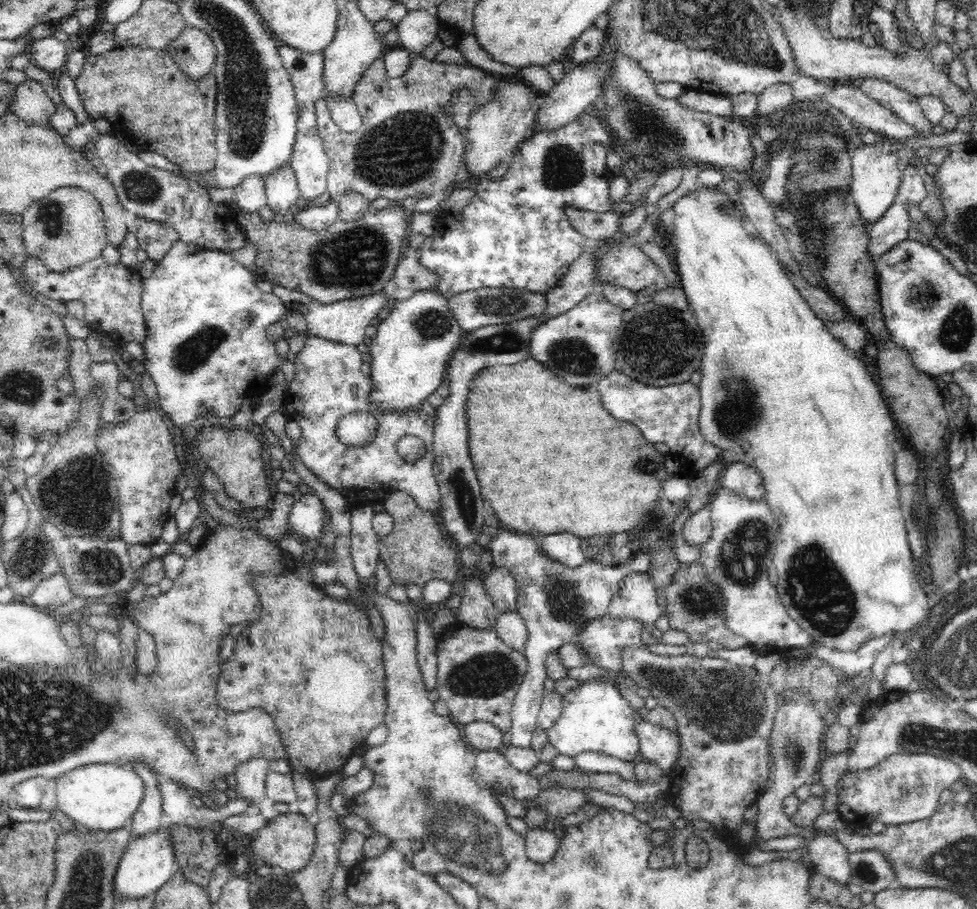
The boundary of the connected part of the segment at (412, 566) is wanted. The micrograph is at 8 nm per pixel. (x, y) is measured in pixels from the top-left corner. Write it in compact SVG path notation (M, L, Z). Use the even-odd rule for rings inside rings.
M390 492L383 502L385 511L393 517L394 527L385 538L380 539L378 548L380 559L388 568L392 582L396 584L416 584L423 587L428 580L442 579L452 583L458 576L456 552L448 538L442 534L433 511L424 511L406 492Z

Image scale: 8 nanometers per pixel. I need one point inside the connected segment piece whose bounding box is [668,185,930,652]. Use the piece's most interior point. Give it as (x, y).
(779, 392)

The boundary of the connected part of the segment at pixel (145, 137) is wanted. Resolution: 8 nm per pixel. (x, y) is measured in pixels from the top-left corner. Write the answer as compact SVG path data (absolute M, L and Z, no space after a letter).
M129 47L114 48L99 56L85 58L82 72L75 80L79 97L90 117L105 118L113 127L113 132L130 137L139 148L148 148L163 155L176 166L181 174L209 172L217 160L215 135L215 108L218 87L214 72L201 80L192 81L186 77L174 62L168 49L146 49Z

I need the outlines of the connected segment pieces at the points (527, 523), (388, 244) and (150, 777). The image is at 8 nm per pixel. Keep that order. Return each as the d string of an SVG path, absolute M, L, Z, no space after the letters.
M534 359L522 360L516 364L496 365L480 370L472 382L469 384L468 404L465 405L466 418L468 418L468 428L470 428L470 454L482 484L482 494L484 498L492 504L496 516L500 522L504 522L512 530L522 532L538 532L538 534L548 534L548 532L572 532L574 536L586 538L586 536L596 536L596 534L614 534L614 532L624 532L632 530L636 522L654 508L654 504L660 498L660 490L664 480L668 479L669 472L665 465L665 454L654 449L654 444L650 444L640 429L628 420L616 420L612 414L608 414L602 408L600 394L598 394L596 383L586 387L575 387L550 372L541 362Z
M400 202L391 203L386 210L378 210L376 214L362 214L356 220L338 218L324 230L304 228L296 222L262 224L259 212L244 212L235 204L230 208L235 221L246 226L246 238L260 248L255 256L258 279L302 292L322 304L382 293L399 263L398 258L402 258L402 240L410 234L407 210L400 207Z
M132 763L130 767L144 780L144 794L141 805L130 820L130 841L145 834L152 834L166 821L162 812L162 793L158 783L165 778L158 775L144 763Z

